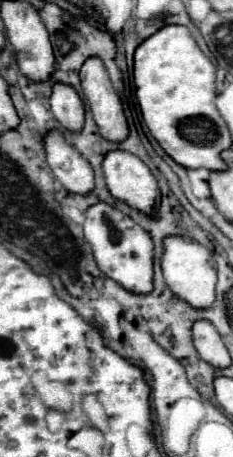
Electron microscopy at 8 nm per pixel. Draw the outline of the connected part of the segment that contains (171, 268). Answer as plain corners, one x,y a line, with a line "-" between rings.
164,237
164,255
162,255
162,273
166,279
166,285
172,289
172,293
192,307
206,309
214,303
214,287
216,287
216,261
210,249
204,245
190,241
188,237

